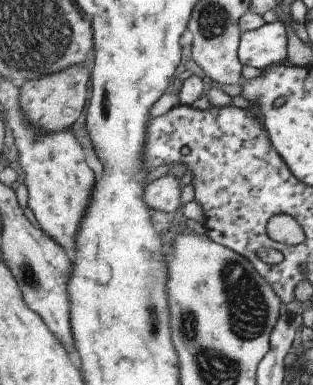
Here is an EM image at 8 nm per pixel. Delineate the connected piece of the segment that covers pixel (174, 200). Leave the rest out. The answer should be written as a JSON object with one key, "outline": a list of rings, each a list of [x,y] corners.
{"outline":[[[181,172],[174,175],[164,175],[143,188],[141,199],[153,211],[173,213],[179,204],[179,177]]]}

